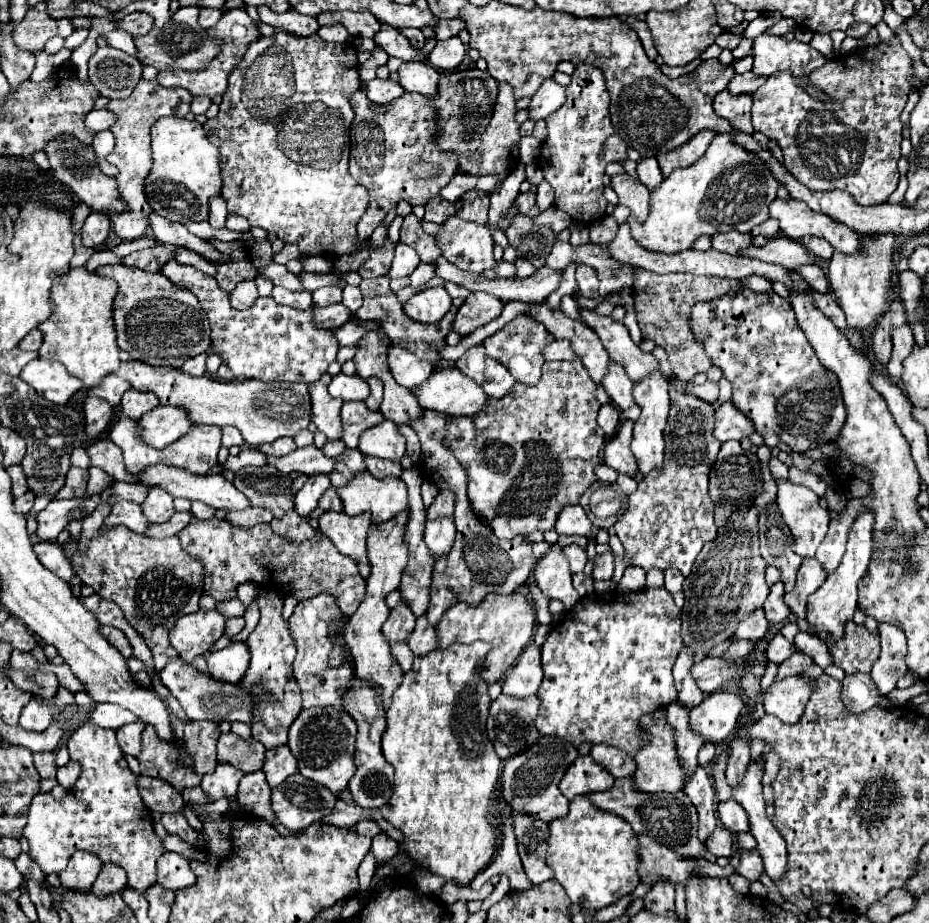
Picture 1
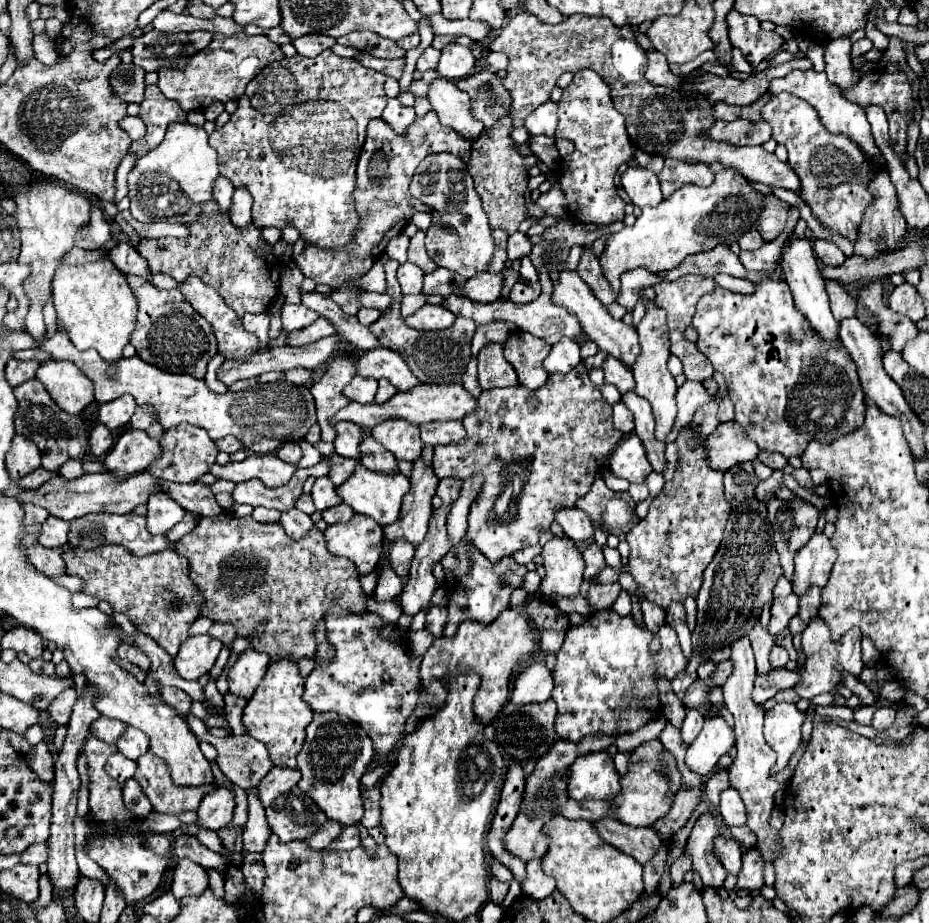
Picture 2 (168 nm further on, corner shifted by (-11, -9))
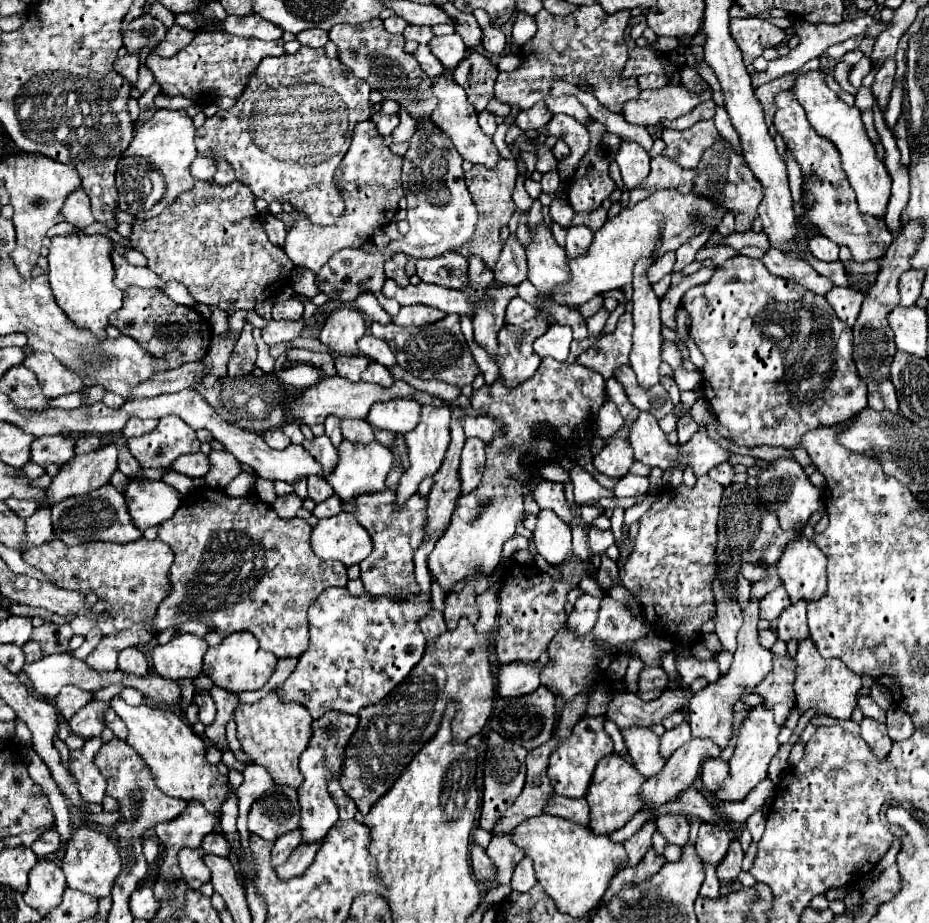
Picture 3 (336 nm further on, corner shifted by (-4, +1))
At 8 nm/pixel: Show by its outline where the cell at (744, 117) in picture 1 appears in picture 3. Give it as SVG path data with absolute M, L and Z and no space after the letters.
M703 120L693 124L689 130L673 132L665 130L661 140L665 142L665 150L661 152L665 158L677 162L681 168L695 168L705 152L705 148L713 146L719 132L715 130L713 120Z

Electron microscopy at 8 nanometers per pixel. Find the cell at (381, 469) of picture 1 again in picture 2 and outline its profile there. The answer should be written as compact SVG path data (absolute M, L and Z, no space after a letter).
M366 436L360 444L360 464L366 466L372 472L380 472L380 474L398 474L398 462L396 458L392 458L392 454L388 454L388 450L384 450L372 436Z

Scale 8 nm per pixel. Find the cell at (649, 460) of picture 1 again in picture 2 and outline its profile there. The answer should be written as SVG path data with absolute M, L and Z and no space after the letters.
M654 302L646 304L646 316L642 318L642 322L636 326L636 332L640 336L640 358L636 360L632 374L636 380L636 388L634 392L642 398L646 398L652 406L654 418L656 418L656 440L658 442L666 442L666 436L672 432L674 420L676 420L676 382L674 376L668 372L666 368L666 360L670 356L670 340L668 340L668 328L666 328L666 312L662 308L658 308Z

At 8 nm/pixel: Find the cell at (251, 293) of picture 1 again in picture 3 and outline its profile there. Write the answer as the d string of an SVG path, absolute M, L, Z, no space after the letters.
M245 324L239 340L235 342L235 348L231 352L229 358L229 376L239 378L239 376L247 376L255 370L255 360L257 360L257 344L251 336L253 326Z

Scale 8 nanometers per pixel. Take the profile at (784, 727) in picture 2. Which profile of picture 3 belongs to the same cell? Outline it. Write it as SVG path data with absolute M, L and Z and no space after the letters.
M759 704L757 708L753 708L739 732L739 738L737 738L737 748L735 748L735 754L733 758L729 760L731 764L731 772L729 772L729 780L723 782L721 790L715 794L715 798L719 802L739 802L743 800L761 780L767 778L767 768L769 768L769 762L771 758L777 754L779 750L779 742L777 742L777 734L779 734L779 728L773 720L773 714L763 706Z

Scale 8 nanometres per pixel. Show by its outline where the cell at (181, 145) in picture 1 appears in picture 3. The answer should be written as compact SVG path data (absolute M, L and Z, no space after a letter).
M157 110L149 120L137 120L135 136L117 164L117 190L119 190L119 210L133 214L135 218L153 218L159 216L173 200L193 188L193 176L189 174L189 164L197 156L195 144L195 126L185 110Z

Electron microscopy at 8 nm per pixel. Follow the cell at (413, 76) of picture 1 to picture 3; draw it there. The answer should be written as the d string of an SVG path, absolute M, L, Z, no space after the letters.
M439 76L433 82L433 94L439 98L439 108L433 112L433 120L435 120L435 124L439 124L439 128L445 134L449 134L457 152L463 156L463 160L469 160L471 164L481 164L485 168L495 168L497 160L499 160L497 148L491 140L491 136L485 136L483 130L479 128L477 112L475 112L473 104L469 104L465 90L459 84L455 84L455 80Z

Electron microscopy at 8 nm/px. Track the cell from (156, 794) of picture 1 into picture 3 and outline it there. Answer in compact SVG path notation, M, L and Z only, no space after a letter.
M211 832L209 836L205 836L201 848L209 854L215 854L215 856L221 856L221 858L229 858L229 842L217 834L217 832Z

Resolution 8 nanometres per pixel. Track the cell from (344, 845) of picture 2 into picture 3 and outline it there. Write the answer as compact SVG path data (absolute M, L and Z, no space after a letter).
M321 842L301 844L301 846L287 858L285 864L281 864L281 866L275 868L279 880L291 880L291 878L303 874L303 872L309 868L309 864L313 862L313 858L315 858L319 846L321 846Z

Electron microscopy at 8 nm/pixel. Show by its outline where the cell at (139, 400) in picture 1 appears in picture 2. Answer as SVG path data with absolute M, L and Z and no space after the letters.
M150 404L136 406L136 412L132 414L130 426L132 426L132 428L140 428L140 430L148 430L148 434L164 434L160 422L156 420L154 408L152 408Z

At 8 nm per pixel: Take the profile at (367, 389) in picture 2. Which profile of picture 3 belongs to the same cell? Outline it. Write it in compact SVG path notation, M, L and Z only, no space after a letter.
M337 356L335 358L335 368L337 374L351 380L351 382L359 382L361 372L367 368L369 360L365 356Z

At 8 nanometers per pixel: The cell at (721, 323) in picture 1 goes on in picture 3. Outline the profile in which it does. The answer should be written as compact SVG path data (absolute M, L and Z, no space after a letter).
M745 256L727 260L723 266L715 268L715 274L711 276L711 280L707 284L699 284L699 286L687 290L681 304L691 318L689 336L693 338L693 342L697 344L697 348L701 350L701 354L705 358L705 366L701 370L705 400L711 404L717 422L729 430L731 442L741 444L741 446L761 446L761 444L795 446L805 432L821 428L821 426L833 426L833 424L845 422L845 420L853 418L853 414L861 412L861 408L867 406L867 384L857 376L855 362L851 358L853 356L851 328L845 322L837 320L837 314L833 312L833 308L829 308L829 302L825 300L825 296L817 296L817 294L801 288L801 284L793 284L791 280L785 280L781 276L773 276L771 272L767 272L767 268L765 268L765 264L761 264L761 260L753 260L753 258L745 258Z

